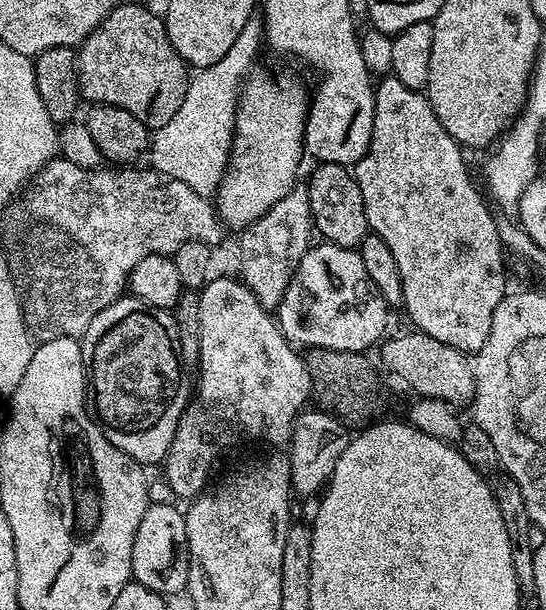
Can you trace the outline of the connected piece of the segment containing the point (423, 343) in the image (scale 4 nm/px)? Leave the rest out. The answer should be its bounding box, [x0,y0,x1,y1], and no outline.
[377,331,476,408]

